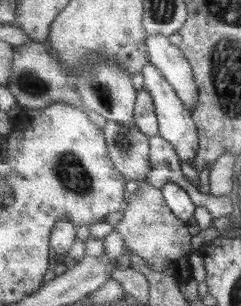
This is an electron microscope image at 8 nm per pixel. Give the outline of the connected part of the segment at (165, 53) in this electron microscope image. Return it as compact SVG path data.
M149 35L147 46L151 64L163 72L164 77L175 87L179 98L193 112L199 100L199 89L191 63L184 56L180 45L174 45L163 35Z

